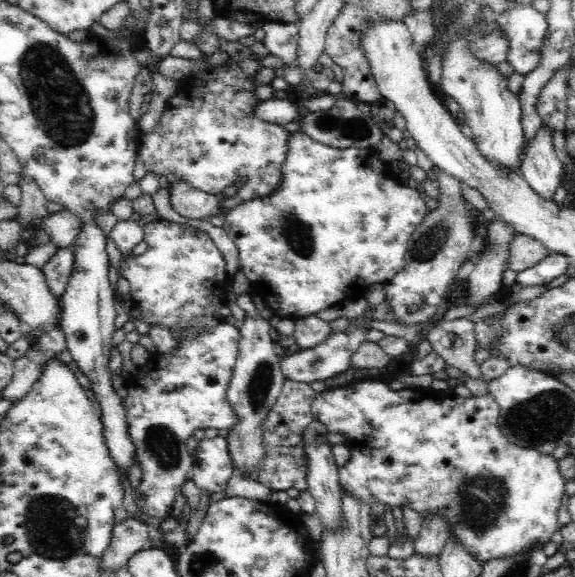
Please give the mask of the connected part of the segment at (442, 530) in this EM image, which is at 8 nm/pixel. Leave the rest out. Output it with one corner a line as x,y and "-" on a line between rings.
439,513
427,515
422,520
421,530
414,540
414,552
427,556
437,555
439,558
448,537
449,525
445,523
445,517

